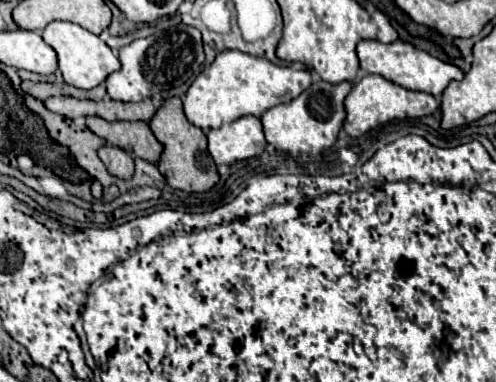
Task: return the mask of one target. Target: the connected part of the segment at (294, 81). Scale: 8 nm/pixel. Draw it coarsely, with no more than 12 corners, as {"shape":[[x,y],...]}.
{"shape":[[226,50],[184,98],[202,130],[294,100],[310,70]]}

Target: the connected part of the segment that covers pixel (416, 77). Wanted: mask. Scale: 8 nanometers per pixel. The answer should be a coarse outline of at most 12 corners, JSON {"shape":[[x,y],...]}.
{"shape":[[410,42],[358,44],[360,68],[442,96],[464,72]]}

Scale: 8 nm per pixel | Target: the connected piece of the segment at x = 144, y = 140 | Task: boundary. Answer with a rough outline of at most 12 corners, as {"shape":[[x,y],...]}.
{"shape":[[90,116],[86,126],[108,144],[152,164],[162,144],[148,122],[108,122]]}

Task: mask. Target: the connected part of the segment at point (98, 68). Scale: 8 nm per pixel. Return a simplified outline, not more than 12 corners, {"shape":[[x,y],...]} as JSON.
{"shape":[[50,22],[42,38],[56,50],[64,80],[96,88],[120,68],[96,34]]}

